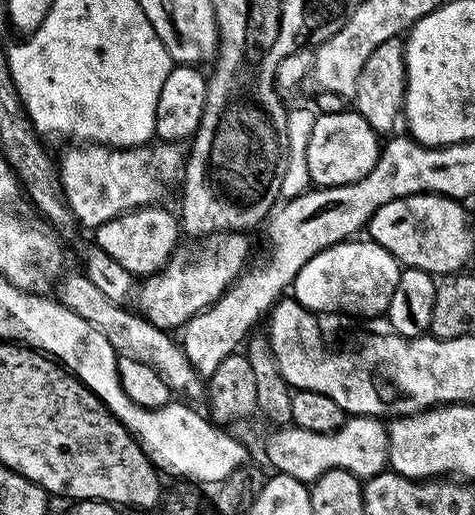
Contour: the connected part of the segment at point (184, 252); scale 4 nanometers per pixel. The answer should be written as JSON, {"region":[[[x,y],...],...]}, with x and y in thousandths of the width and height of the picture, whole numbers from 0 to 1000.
{"region":[[[507,450],[442,454],[406,474],[400,485],[389,474],[375,476],[354,513],[331,530],[312,534],[299,546],[305,550],[286,557],[284,586],[297,592],[295,608],[312,625],[326,629],[326,637],[349,645],[387,635],[421,602],[434,602],[442,590],[461,584],[507,538],[526,507],[524,470],[516,462],[522,460]]]}

